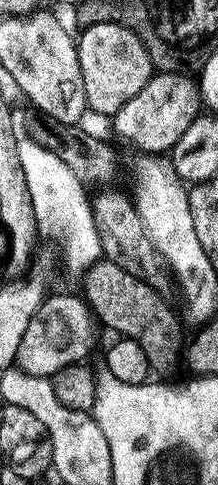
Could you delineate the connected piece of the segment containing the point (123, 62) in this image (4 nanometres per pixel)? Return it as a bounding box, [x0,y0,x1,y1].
[77,22,153,110]

